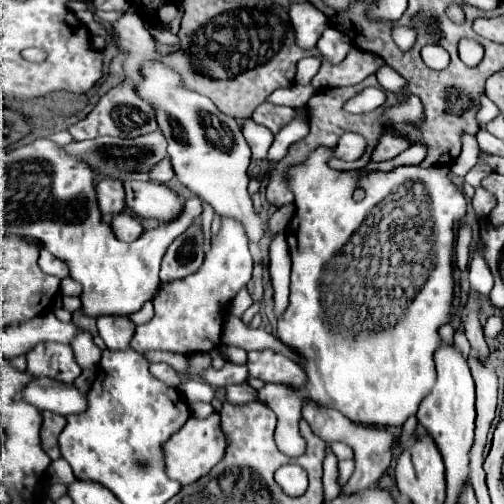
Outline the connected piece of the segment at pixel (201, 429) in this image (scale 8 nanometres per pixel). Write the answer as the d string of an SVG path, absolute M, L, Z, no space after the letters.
M212 413L206 419L190 417L186 425L176 431L168 443L164 445L164 455L166 455L166 471L170 479L180 481L182 485L196 483L202 475L206 475L216 463L222 461L222 455L226 451L226 435L222 433L220 427L220 415Z

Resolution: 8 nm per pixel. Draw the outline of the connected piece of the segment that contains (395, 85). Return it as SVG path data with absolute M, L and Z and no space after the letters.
M380 65L376 79L382 85L382 89L390 89L390 91L396 91L396 93L402 93L400 89L404 89L404 85L406 85L404 77L398 75L390 65Z

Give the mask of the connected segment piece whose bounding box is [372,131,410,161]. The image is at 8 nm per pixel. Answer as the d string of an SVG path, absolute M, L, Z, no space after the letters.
M388 131L386 135L382 135L378 147L374 149L372 161L386 161L386 159L392 159L392 157L396 157L398 153L402 153L402 151L408 149L408 147L410 147L410 143L404 141L404 137L394 135L394 133Z

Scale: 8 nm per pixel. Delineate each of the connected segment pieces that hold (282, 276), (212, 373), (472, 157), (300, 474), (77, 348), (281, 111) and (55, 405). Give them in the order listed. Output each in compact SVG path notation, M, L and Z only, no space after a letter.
M280 233L270 245L270 275L274 285L274 313L276 317L288 307L290 285L290 253L286 237Z
M226 363L220 371L210 367L202 379L210 383L212 387L226 387L232 383L244 383L248 379L248 367L246 365L236 365L236 363Z
M464 135L462 155L454 161L454 173L458 177L464 177L476 163L478 163L478 143L476 143L476 137Z
M284 465L284 467L280 467L274 473L274 479L282 487L284 495L300 497L300 495L306 493L308 477L306 477L306 471L302 467L298 467L298 465Z
M82 331L74 341L72 349L76 355L76 361L82 369L96 369L100 363L100 349L92 343L92 335L88 331Z
M262 103L254 113L252 119L264 127L268 127L272 133L278 133L284 125L288 125L296 117L296 111L290 107L280 107L280 105L270 105Z
M36 377L22 395L40 411L52 411L58 415L80 415L86 411L86 395L82 395L74 385L48 377Z

